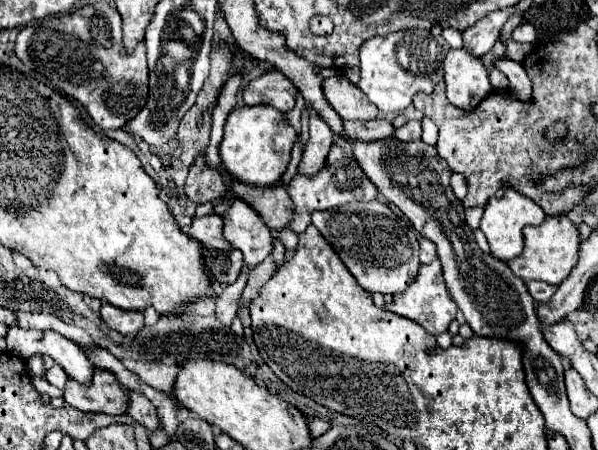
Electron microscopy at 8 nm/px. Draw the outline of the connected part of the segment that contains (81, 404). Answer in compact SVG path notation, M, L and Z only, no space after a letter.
M95 370L93 382L83 386L78 382L67 382L63 400L81 412L99 412L119 416L127 412L127 392L121 388L111 372Z

